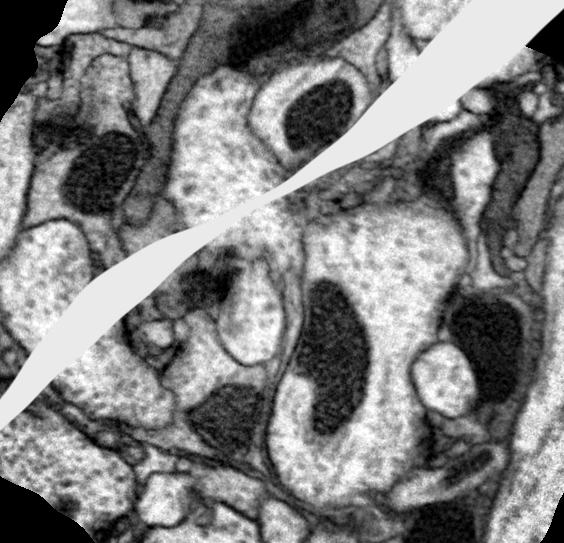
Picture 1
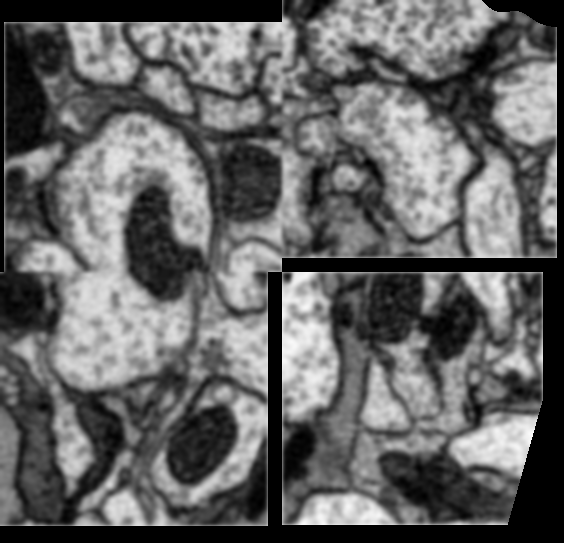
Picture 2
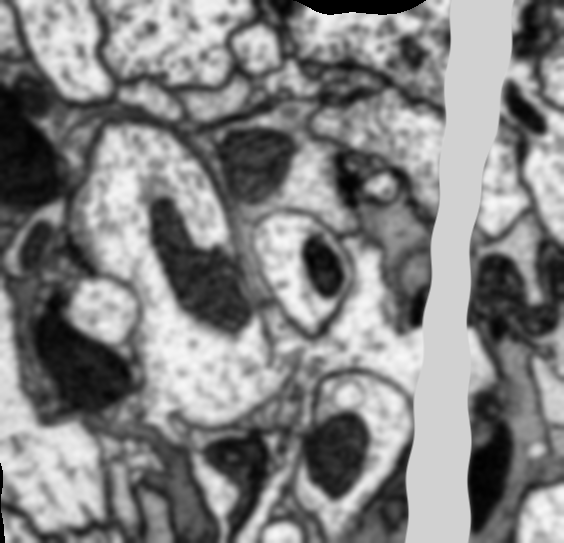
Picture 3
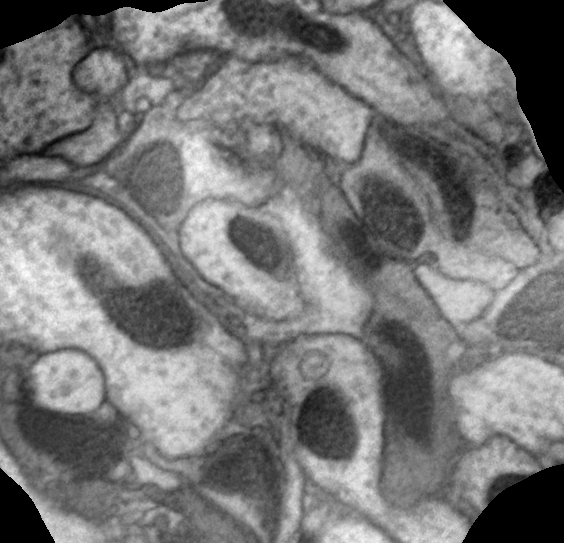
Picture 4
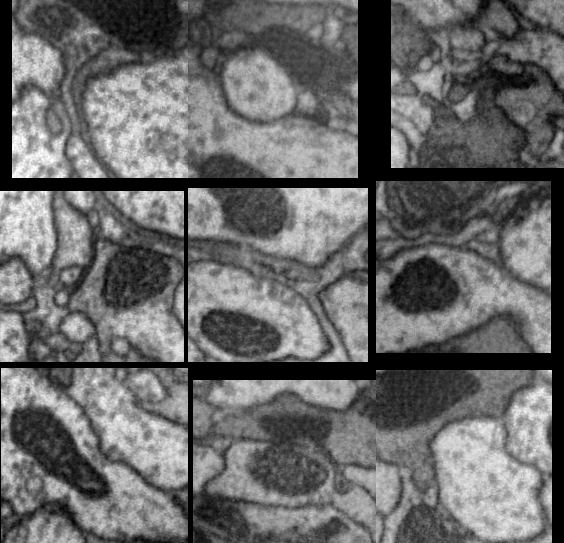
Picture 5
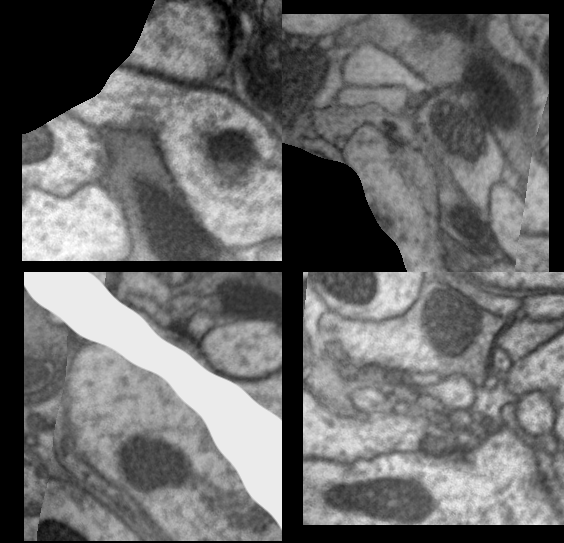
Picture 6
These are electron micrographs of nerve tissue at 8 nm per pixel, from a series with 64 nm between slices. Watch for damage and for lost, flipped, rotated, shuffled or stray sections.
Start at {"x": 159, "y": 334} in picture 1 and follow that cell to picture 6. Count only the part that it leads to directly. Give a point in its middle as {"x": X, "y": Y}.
{"x": 366, "y": 400}

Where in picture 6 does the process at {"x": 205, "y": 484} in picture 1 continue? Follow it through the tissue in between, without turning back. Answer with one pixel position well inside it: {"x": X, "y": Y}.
{"x": 524, "y": 336}

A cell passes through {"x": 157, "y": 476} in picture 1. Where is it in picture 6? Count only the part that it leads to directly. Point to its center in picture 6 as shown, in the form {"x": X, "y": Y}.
{"x": 534, "y": 412}

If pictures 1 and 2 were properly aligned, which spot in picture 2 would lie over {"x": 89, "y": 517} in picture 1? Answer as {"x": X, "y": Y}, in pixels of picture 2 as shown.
{"x": 339, "y": 7}

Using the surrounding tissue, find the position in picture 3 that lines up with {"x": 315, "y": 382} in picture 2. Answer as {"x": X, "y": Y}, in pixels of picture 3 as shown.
{"x": 491, "y": 394}

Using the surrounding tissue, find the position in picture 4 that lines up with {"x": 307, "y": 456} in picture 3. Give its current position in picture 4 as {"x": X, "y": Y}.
{"x": 305, "y": 437}

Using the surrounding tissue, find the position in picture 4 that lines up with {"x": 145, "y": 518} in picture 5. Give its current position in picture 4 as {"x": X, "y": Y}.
{"x": 377, "y": 69}

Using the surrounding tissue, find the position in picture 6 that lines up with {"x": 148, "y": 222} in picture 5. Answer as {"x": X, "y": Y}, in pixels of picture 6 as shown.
{"x": 480, "y": 277}

